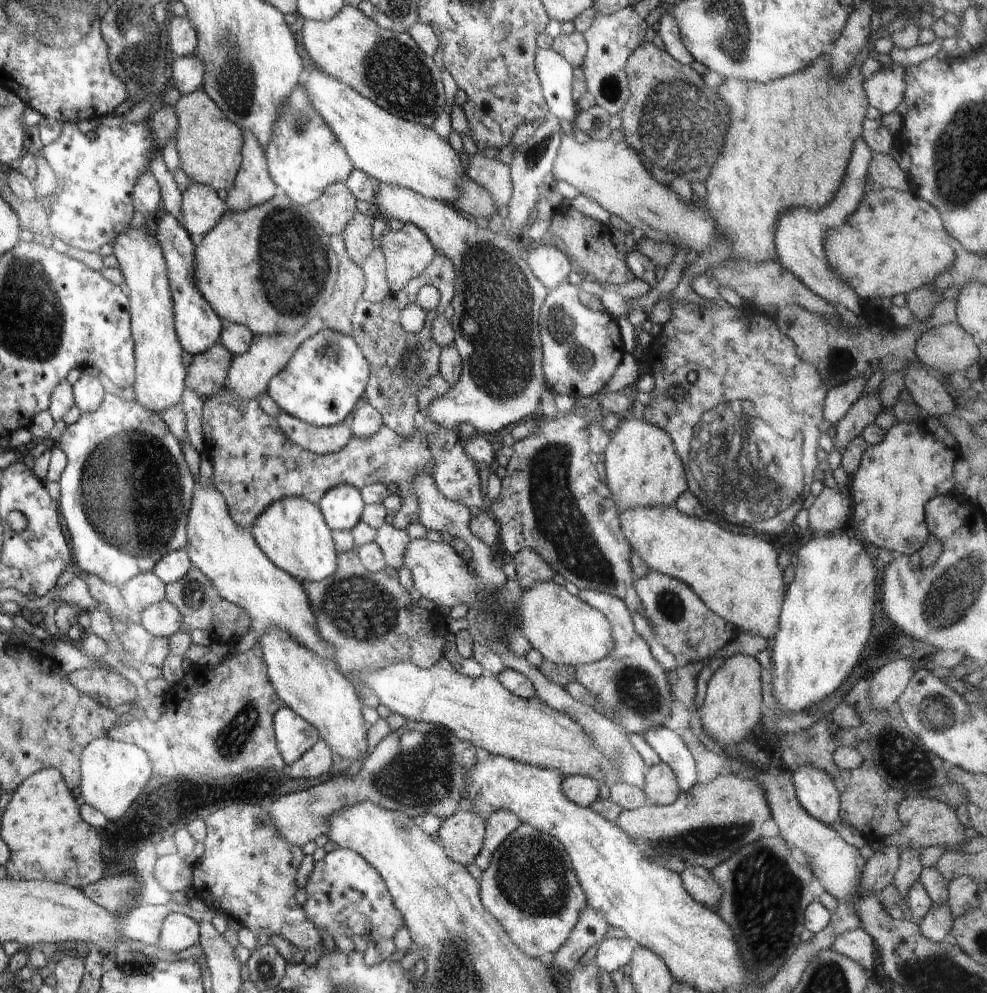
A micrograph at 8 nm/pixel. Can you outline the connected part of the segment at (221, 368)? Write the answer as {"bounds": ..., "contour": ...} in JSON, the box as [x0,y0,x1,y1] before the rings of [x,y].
{"bounds":[185,342,233,400],"contour":[[[219,342],[206,352],[194,355],[187,368],[185,388],[193,390],[203,400],[210,399],[226,390],[226,376],[233,354]]]}

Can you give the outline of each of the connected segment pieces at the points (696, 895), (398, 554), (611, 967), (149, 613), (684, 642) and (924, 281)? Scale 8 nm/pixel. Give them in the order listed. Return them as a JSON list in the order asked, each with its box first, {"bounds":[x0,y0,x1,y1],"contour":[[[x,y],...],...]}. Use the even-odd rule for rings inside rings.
[{"bounds":[682,866,722,912],"contour":[[[690,866],[686,868],[682,874],[684,890],[706,908],[710,908],[716,912],[718,904],[720,904],[720,896],[722,896],[722,888],[718,886],[718,882],[714,880],[711,871],[701,866]]]},{"bounds":[375,523,411,571],"contour":[[[384,523],[377,529],[375,540],[382,549],[387,566],[399,571],[406,562],[407,546],[411,541],[407,529],[394,528],[394,525]]]},{"bounds":[594,938,634,973],"contour":[[[607,938],[601,941],[594,958],[595,965],[608,973],[624,969],[629,964],[634,951],[634,944],[629,938]]]},{"bounds":[140,600,183,638],"contour":[[[164,600],[152,604],[151,607],[142,612],[140,621],[150,634],[169,638],[181,630],[183,618],[174,604]]]},{"bounds":[636,571,737,663],"contour":[[[650,571],[641,579],[636,579],[636,594],[640,596],[646,620],[651,625],[653,632],[666,650],[672,652],[674,656],[684,656],[689,663],[705,663],[716,654],[727,642],[735,637],[737,631],[734,624],[720,618],[715,612],[712,612],[704,601],[692,592],[685,582],[672,578],[667,574]]]},{"bounds":[824,185,954,299],"contour":[[[870,185],[864,192],[860,206],[848,216],[844,224],[832,228],[824,240],[828,264],[842,276],[862,299],[892,298],[932,285],[936,276],[946,272],[954,262],[954,250],[949,234],[944,230],[939,212],[913,191],[898,191]]]}]

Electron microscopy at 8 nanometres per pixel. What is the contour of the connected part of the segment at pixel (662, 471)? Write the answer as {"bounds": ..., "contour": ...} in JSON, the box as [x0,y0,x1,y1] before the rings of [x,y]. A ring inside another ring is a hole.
{"bounds":[604,414,688,514],"contour":[[[630,414],[624,417],[618,432],[612,433],[612,440],[608,448],[604,451],[604,468],[606,468],[606,482],[611,493],[619,500],[616,502],[617,511],[624,514],[626,510],[642,507],[674,506],[676,500],[680,498],[688,489],[686,478],[686,467],[678,456],[676,444],[672,442],[670,436],[664,430],[660,430],[656,425],[648,424],[644,420],[634,419]]]}

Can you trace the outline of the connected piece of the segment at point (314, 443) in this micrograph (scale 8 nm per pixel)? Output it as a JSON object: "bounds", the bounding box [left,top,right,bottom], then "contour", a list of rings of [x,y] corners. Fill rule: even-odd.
{"bounds":[276,411,352,455],"contour":[[[284,411],[276,417],[280,430],[300,448],[325,455],[342,450],[352,438],[351,428],[343,422],[334,426],[316,426]]]}

